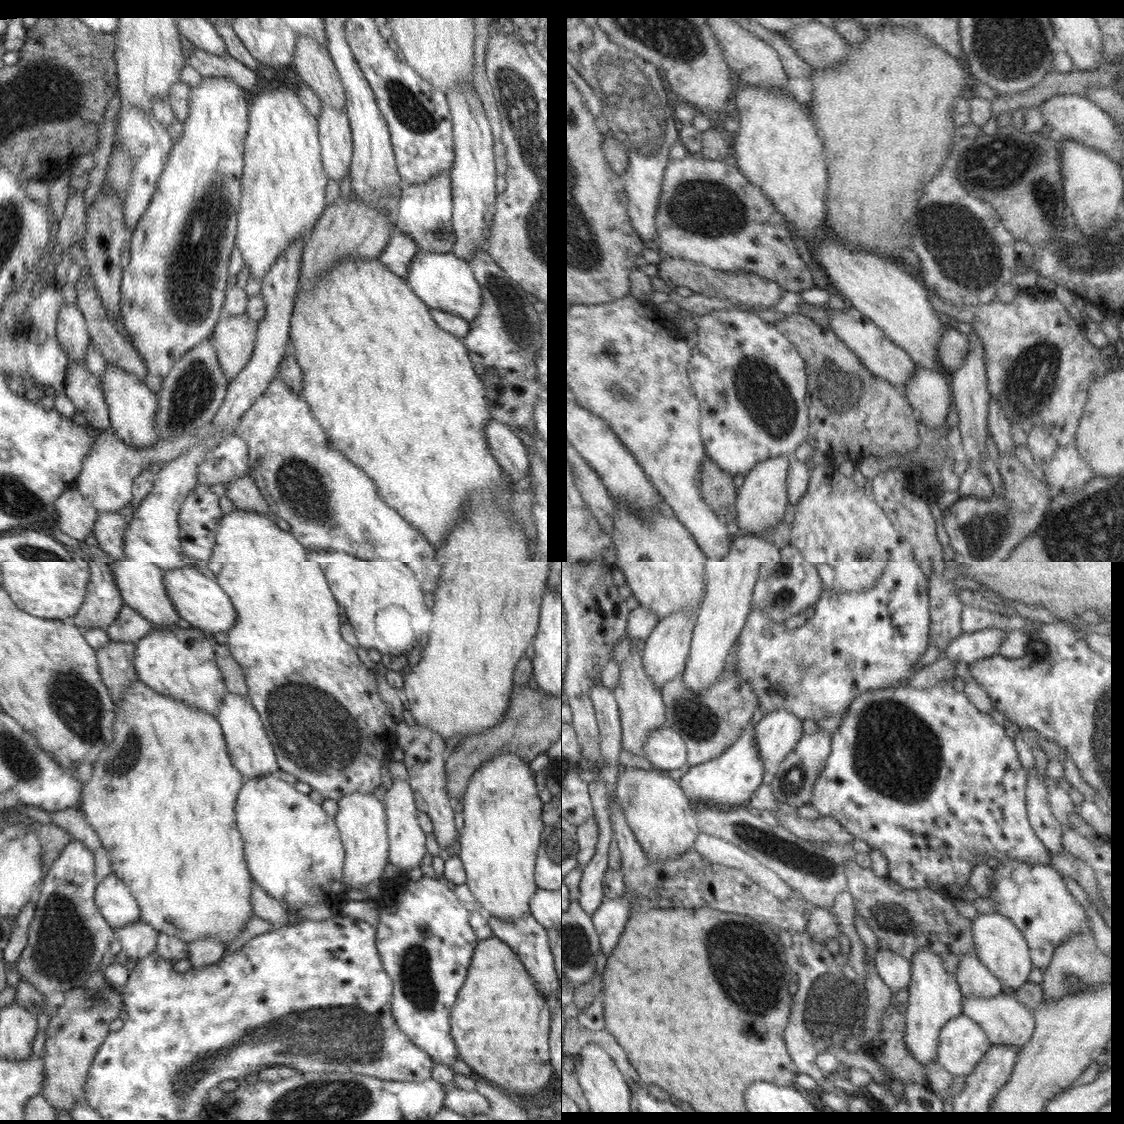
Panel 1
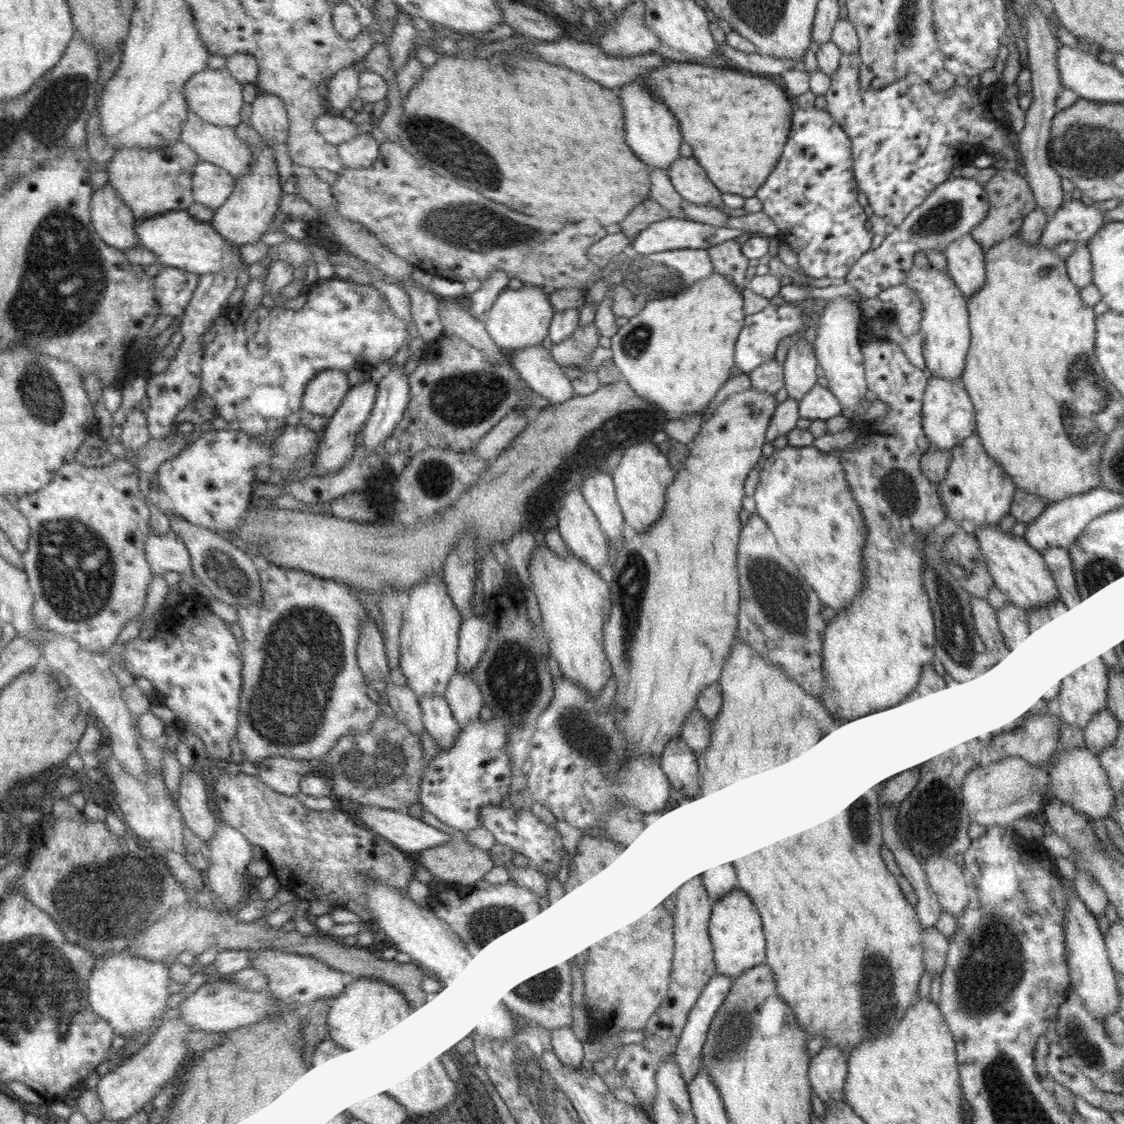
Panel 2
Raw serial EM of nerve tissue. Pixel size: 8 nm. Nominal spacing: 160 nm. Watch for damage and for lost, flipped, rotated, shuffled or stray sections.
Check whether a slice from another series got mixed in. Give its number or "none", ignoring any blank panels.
none

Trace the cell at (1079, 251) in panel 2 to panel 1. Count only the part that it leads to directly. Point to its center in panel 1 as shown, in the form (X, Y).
(117, 905)

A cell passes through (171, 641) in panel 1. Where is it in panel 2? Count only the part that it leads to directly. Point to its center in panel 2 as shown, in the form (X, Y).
(976, 492)

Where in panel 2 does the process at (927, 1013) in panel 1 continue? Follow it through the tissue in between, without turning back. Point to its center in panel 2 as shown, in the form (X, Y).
(246, 217)

